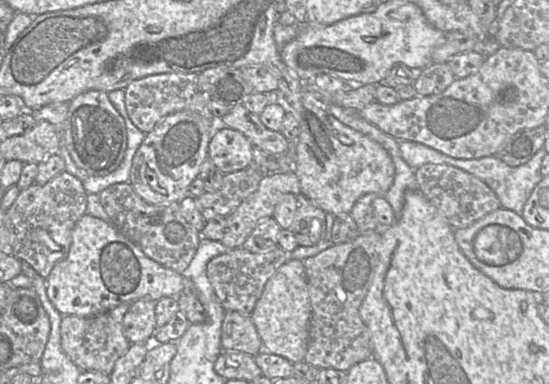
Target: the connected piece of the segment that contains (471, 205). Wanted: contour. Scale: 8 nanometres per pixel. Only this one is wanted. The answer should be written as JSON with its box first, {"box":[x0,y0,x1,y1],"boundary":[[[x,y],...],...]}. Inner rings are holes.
{"box":[414,164,501,228],"boundary":[[[425,164],[414,169],[418,190],[454,228],[465,228],[501,207],[491,188],[476,176],[447,164]]]}

